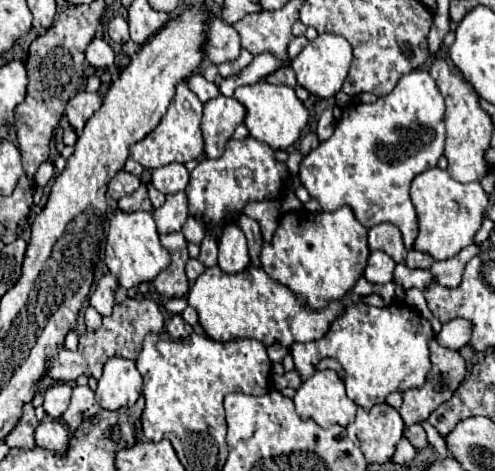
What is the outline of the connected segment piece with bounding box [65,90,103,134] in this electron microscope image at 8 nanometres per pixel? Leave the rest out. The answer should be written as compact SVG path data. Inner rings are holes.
M81 90L75 98L67 102L65 116L77 134L81 134L85 122L101 108L101 104L103 104L103 98L97 92L87 92L87 90Z

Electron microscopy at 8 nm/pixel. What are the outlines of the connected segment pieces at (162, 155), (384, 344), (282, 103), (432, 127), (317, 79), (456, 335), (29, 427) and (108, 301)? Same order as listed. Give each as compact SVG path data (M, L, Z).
M185 82L177 84L175 98L171 100L167 114L161 118L159 126L149 132L143 140L131 146L131 158L137 160L143 168L155 170L159 166L167 166L171 162L189 162L203 154L203 134L201 134L201 116L203 116L203 102L189 90Z
M395 302L387 308L349 304L349 310L345 310L337 322L333 322L325 338L293 344L291 356L303 380L315 372L315 364L323 358L339 360L345 370L349 398L361 408L371 410L375 404L385 402L387 394L405 392L425 382L425 374L429 372L427 342L433 336L435 334L429 320L425 320L419 310L413 310L413 306L407 306L405 302Z
M261 80L257 84L237 88L233 96L247 108L245 126L249 128L249 134L257 138L259 142L269 144L273 150L287 150L289 146L293 146L299 140L303 128L307 126L307 120L309 120L307 108L295 96L295 90L285 84L275 86L275 84Z
M413 70L401 76L395 90L377 102L347 106L333 136L303 158L299 178L323 210L331 212L349 204L365 228L391 222L401 230L405 248L413 250L419 222L409 186L417 174L433 168L443 156L443 114L445 100L431 74Z
M325 32L325 34L319 34L315 40L311 40L301 50L301 54L295 60L291 60L291 68L295 70L297 82L303 88L307 88L311 94L315 94L319 98L331 98L337 92L341 92L341 86L343 86L343 82L347 78L351 60L353 60L351 44L343 36L339 36L339 34Z
M451 318L443 324L443 332L437 334L437 342L451 350L461 350L471 342L473 322L467 318Z
M23 404L23 414L17 422L17 426L7 434L5 444L11 448L33 448L33 426L37 426L37 418L31 404Z
M105 274L99 282L97 288L93 292L93 296L89 298L89 304L101 314L101 316L109 316L113 306L115 306L115 292L117 292L117 276L115 274Z

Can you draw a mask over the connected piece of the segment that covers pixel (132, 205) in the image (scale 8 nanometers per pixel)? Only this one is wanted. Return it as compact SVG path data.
M141 184L133 194L121 198L119 200L119 208L125 210L125 212L135 212L135 210L153 212L153 206L151 206L149 196L147 196L147 184Z

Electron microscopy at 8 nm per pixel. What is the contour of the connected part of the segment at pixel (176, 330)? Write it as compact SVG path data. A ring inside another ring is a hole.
M177 314L177 316L171 316L171 320L165 324L165 330L173 336L173 338L187 338L191 332L193 332L193 328Z

